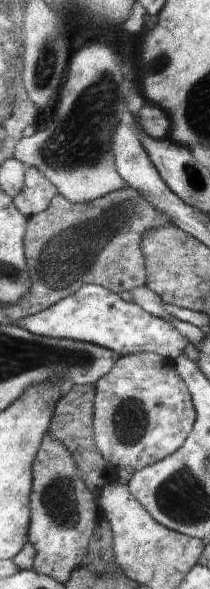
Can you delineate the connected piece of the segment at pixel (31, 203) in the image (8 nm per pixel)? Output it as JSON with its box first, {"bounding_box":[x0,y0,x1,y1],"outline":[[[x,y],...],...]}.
{"bounding_box":[16,168,61,218],"outline":[[[38,168],[28,170],[26,190],[16,198],[18,208],[30,218],[43,213],[61,190]]]}

